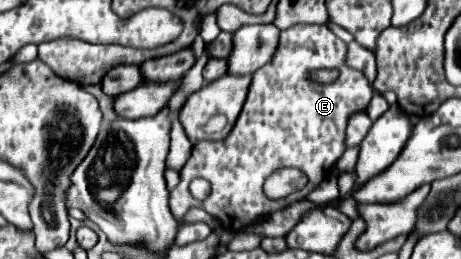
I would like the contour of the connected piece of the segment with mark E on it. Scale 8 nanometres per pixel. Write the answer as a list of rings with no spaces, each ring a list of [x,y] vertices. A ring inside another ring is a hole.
[[[293,24],[281,30],[275,56],[251,78],[245,106],[231,134],[219,142],[193,146],[191,158],[181,170],[181,182],[171,190],[169,204],[175,218],[181,220],[191,208],[203,208],[219,218],[225,228],[241,232],[265,214],[277,212],[317,188],[345,152],[343,140],[349,118],[365,112],[373,96],[367,78],[345,66],[345,52],[347,44],[323,24]],[[327,68],[339,68],[335,82],[319,84],[311,80],[313,72]],[[285,166],[299,168],[309,182],[295,194],[271,200],[263,192],[263,182],[273,170]],[[195,178],[205,178],[211,184],[211,194],[205,200],[197,200],[189,192],[189,182]]]

